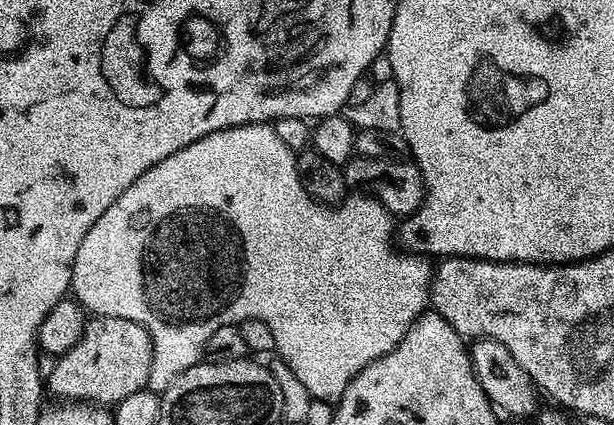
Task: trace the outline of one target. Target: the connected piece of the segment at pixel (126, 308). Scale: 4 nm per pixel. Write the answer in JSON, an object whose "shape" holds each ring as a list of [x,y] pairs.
{"shape":[[[240,124],[207,134],[191,142],[191,146],[175,150],[175,154],[163,158],[163,162],[155,162],[151,170],[139,174],[139,178],[135,178],[135,182],[131,182],[131,186],[127,186],[127,190],[123,190],[123,194],[119,194],[119,198],[103,210],[103,218],[87,230],[87,238],[83,238],[83,246],[79,246],[79,254],[75,254],[71,292],[86,313],[127,318],[131,322],[139,322],[149,331],[153,340],[150,392],[164,392],[171,382],[175,382],[175,378],[179,378],[179,374],[183,374],[183,370],[195,366],[205,356],[207,338],[211,338],[219,326],[240,326],[244,320],[259,318],[259,322],[267,322],[267,326],[271,326],[271,334],[275,334],[276,355],[291,366],[291,370],[295,370],[295,378],[307,386],[313,398],[336,402],[363,366],[396,348],[403,334],[407,334],[409,327],[421,317],[429,304],[434,265],[424,255],[402,250],[394,240],[395,217],[378,200],[364,194],[349,194],[336,206],[318,204],[309,197],[299,178],[295,152],[283,144],[275,130],[269,124]]]}

